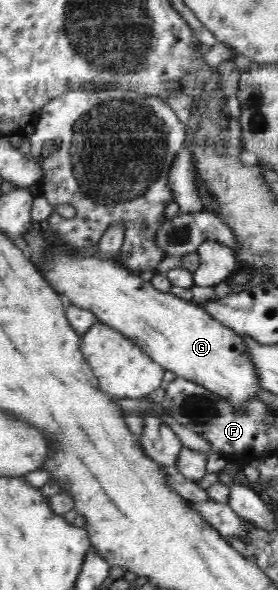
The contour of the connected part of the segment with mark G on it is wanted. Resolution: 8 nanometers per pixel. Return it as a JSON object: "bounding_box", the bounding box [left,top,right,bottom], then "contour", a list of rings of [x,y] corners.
{"bounding_box":[44,245,261,408],"contour":[[[48,245],[44,253],[44,277],[51,289],[67,302],[82,309],[90,310],[103,324],[121,331],[128,339],[142,348],[158,365],[182,376],[196,384],[200,384],[212,393],[228,398],[234,408],[247,403],[250,398],[258,398],[261,387],[255,373],[255,366],[247,354],[246,345],[241,336],[214,319],[206,310],[194,302],[179,299],[172,293],[159,291],[152,283],[144,281],[140,275],[130,273],[127,267],[116,265],[114,261],[100,259],[98,255],[90,257],[74,257],[76,253],[66,245]]]}

